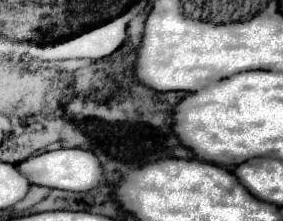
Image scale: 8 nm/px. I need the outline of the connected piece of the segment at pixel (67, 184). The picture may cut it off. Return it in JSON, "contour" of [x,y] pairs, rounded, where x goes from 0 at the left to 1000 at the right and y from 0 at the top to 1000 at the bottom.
{"contour":[[[198,674],[141,701],[113,701],[71,738],[57,765],[113,828],[177,855],[233,855],[233,864],[318,864],[339,855],[367,819],[367,774],[346,710],[297,674]]]}

